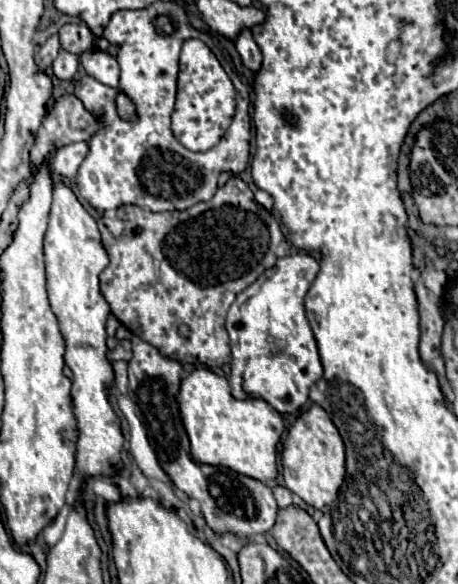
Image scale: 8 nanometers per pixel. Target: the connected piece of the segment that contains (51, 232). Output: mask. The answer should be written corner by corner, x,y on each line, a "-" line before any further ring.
57,183
53,187
53,207
51,207
51,219
45,233
45,267
47,267
47,293
49,303
59,319
61,333
65,337
65,363
73,371
73,409
77,417
79,427
79,441
77,441
77,467
81,469
83,477
91,475
111,475
115,467
121,467
121,447
123,447
123,435
119,427
119,417
113,413
109,401
107,401
107,387
113,383
113,369
107,361
107,345
105,345
105,319
109,315
109,305
105,297
99,291
99,273
107,267
109,257
105,249
101,247
101,235
97,229
95,219
85,211
85,207
79,203
77,195
67,183

